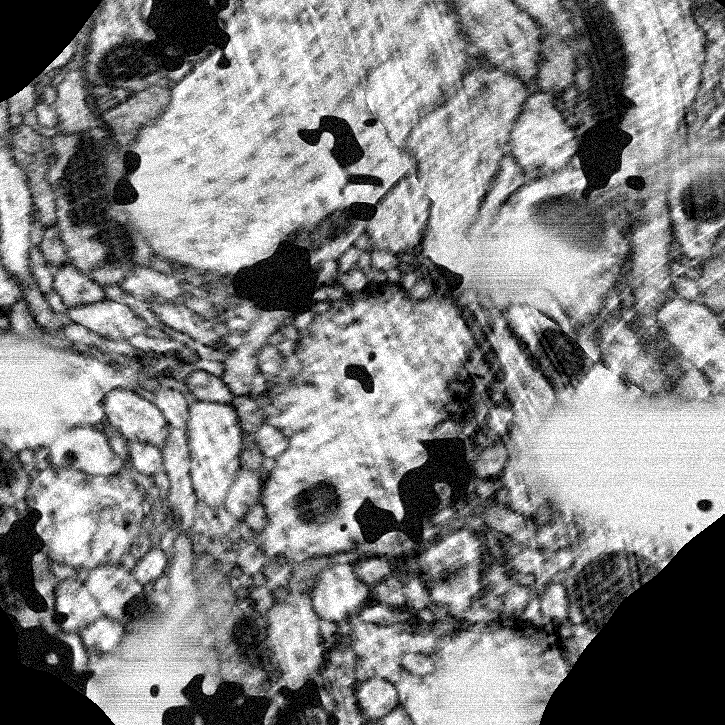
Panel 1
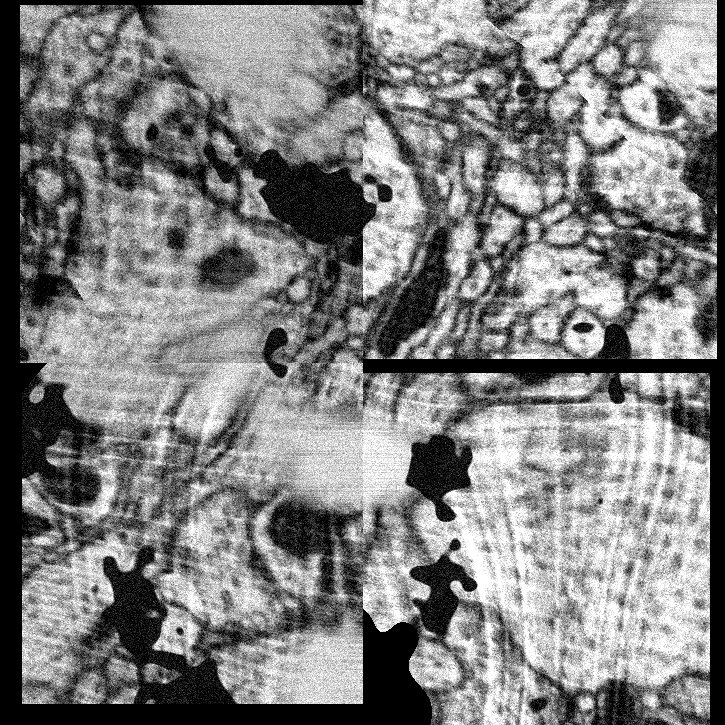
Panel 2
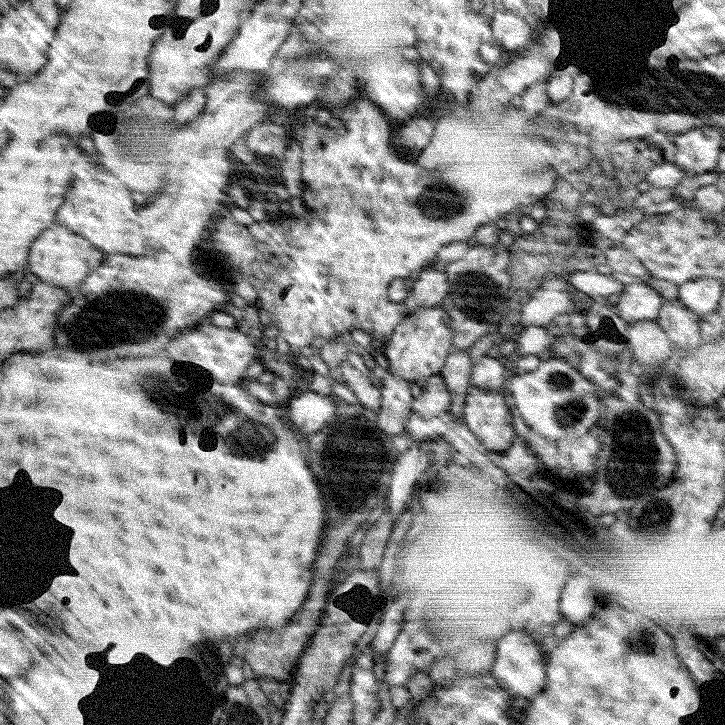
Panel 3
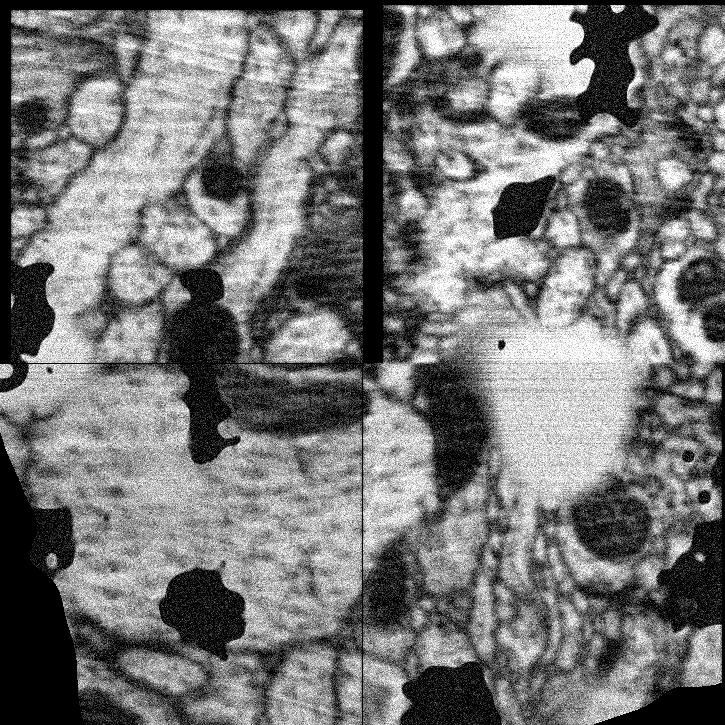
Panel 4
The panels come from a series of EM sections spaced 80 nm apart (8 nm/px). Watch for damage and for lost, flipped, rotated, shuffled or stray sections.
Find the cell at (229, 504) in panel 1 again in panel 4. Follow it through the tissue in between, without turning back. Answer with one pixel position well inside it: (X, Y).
(563, 232)

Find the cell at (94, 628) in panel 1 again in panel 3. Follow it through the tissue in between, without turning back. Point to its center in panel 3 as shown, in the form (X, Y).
(641, 303)

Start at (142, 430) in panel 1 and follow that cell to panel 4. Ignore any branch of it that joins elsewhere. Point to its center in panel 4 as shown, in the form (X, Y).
(648, 350)

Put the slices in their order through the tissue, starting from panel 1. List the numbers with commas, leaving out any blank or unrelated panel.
1, 2, 3, 4

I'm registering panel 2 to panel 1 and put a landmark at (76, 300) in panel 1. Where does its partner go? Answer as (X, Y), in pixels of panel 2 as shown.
(523, 211)

